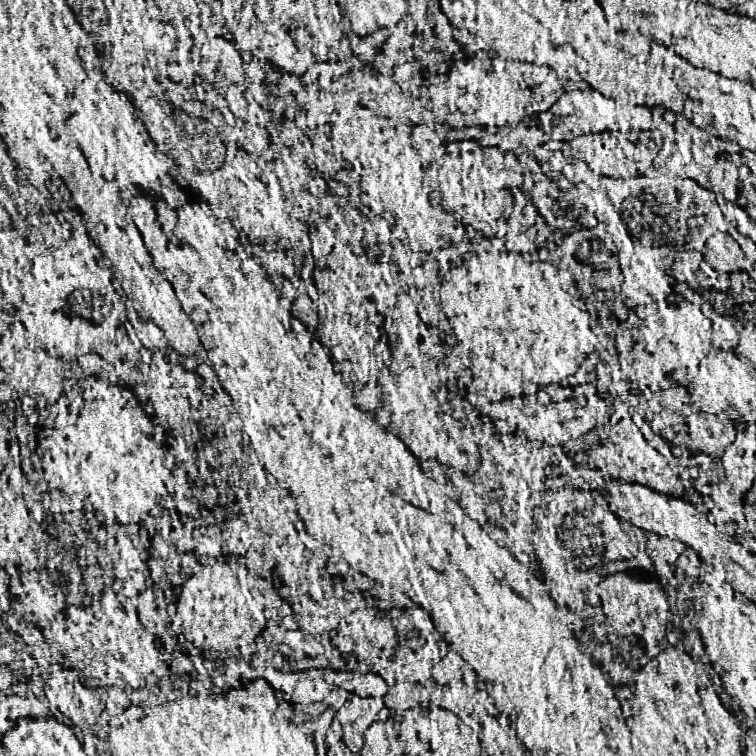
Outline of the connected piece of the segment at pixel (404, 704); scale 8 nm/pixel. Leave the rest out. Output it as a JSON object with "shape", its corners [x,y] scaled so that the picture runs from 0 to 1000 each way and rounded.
{"shape":[[[517,903],[507,919],[509,935],[522,943],[522,940],[538,940],[544,935],[552,935],[557,930],[567,927],[560,906],[544,906],[544,903]]]}

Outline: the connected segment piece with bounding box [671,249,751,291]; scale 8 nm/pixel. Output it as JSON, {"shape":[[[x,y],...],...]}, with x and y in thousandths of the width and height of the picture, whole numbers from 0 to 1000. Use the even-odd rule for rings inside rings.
{"shape":[[[903,329],[888,351],[890,364],[911,377],[927,382],[983,382],[991,377],[991,364],[983,358],[951,358],[940,353],[925,329]]]}

